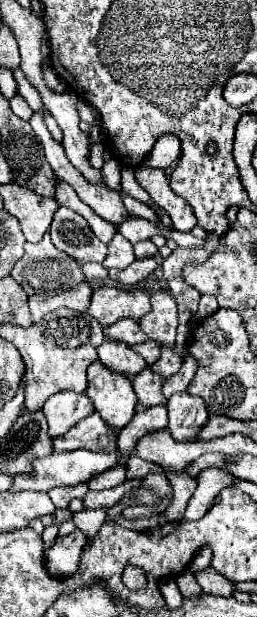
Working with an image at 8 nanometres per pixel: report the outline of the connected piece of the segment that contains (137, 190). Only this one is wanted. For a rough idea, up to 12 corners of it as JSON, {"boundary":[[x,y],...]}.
{"boundary":[[132,167],[122,177],[121,187],[127,195],[147,205],[155,204],[135,180]]}

